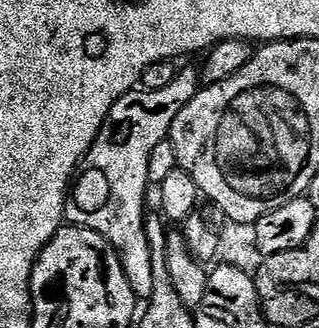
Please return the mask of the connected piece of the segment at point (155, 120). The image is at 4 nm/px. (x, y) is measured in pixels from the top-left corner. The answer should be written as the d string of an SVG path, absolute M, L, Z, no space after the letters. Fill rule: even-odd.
M183 67L178 76L172 78L172 86L164 86L164 90L135 90L124 94L124 98L120 98L120 102L112 106L96 142L92 142L88 154L83 158L66 197L65 219L71 225L96 230L96 234L103 236L117 250L124 266L124 274L128 278L128 286L132 286L135 296L142 302L149 300L152 294L152 250L146 233L146 187L150 184L150 159L161 144L167 143L176 114L181 108L188 106L188 102L192 102L199 87L199 69Z

